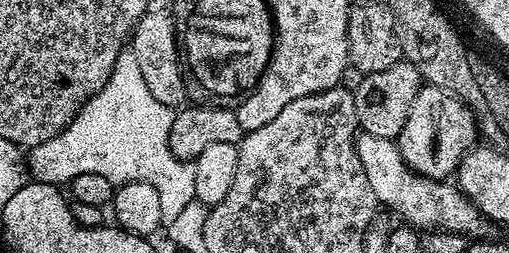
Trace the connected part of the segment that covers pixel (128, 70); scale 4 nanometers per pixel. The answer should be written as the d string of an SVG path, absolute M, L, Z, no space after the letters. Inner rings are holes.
M126 48L121 51L119 60L115 60L115 68L113 69L112 76L107 80L107 84L103 84L103 88L99 92L95 92L95 96L91 96L91 100L87 100L81 105L80 112L71 119L67 124L67 128L63 128L63 132L59 132L51 140L34 146L28 151L28 173L31 175L32 181L51 184L58 188L73 182L75 176L83 176L83 172L96 172L98 176L107 176L107 180L111 180L114 187L122 186L125 182L146 182L147 184L151 184L151 188L155 188L155 192L159 192L159 201L161 207L163 207L163 223L167 224L171 220L175 220L175 216L179 216L179 212L183 212L183 208L187 208L187 204L195 201L195 172L193 171L192 161L176 157L173 153L173 145L169 142L174 113L174 107L167 104L159 104L159 100L155 100L155 96L151 96L151 91L148 90L147 84L143 81L143 72L139 72L139 64L135 61L132 49Z

